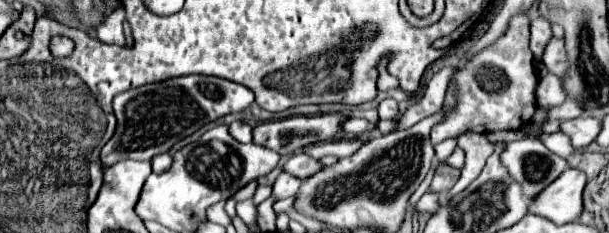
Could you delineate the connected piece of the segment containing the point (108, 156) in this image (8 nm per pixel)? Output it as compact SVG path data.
M206 75L174 77L152 85L128 89L114 97L114 113L118 117L114 137L102 149L102 163L110 167L122 159L150 161L160 153L168 153L174 143L192 135L200 127L228 115L240 113L254 101L254 93L234 81Z

